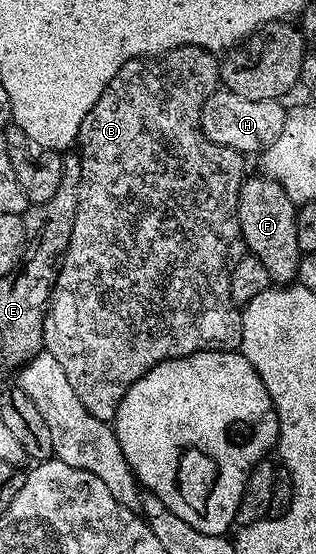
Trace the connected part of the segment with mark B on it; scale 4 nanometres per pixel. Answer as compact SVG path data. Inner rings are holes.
M190 44L174 48L161 56L140 58L125 62L117 74L105 86L85 120L81 122L77 141L77 155L81 162L81 182L79 183L79 205L73 222L73 234L69 238L63 267L51 289L47 314L43 317L43 348L65 370L65 378L81 398L81 406L93 414L93 418L114 421L115 411L125 398L129 386L137 382L153 366L166 360L176 360L182 356L192 356L194 352L234 352L243 342L243 314L240 305L231 299L231 273L227 265L226 251L239 234L239 195L245 179L243 172L244 153L232 148L206 146L199 148L201 141L201 114L208 98L220 87L220 57L210 48L198 48Z

